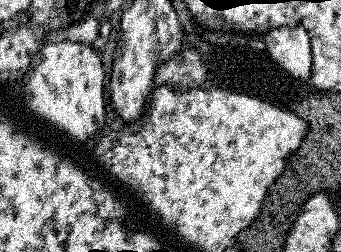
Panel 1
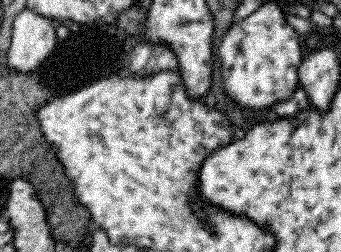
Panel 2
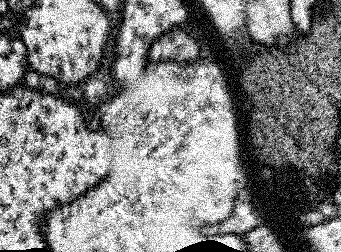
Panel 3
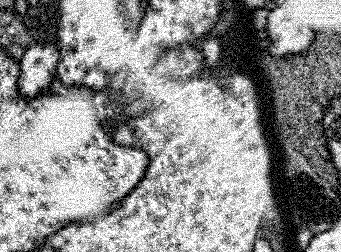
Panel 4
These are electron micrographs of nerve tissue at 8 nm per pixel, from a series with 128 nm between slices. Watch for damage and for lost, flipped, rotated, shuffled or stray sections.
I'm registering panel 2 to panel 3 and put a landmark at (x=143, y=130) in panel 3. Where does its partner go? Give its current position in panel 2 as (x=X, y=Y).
(x=181, y=142)

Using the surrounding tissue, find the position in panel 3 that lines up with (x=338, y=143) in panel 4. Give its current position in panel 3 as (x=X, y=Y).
(x=332, y=129)

